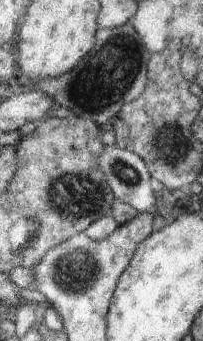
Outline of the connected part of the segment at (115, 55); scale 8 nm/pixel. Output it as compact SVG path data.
M130 21L112 29L99 27L96 30L95 46L69 72L35 81L38 90L50 97L56 107L63 106L76 117L81 116L105 127L124 104L135 100L143 92L149 59L150 52Z

